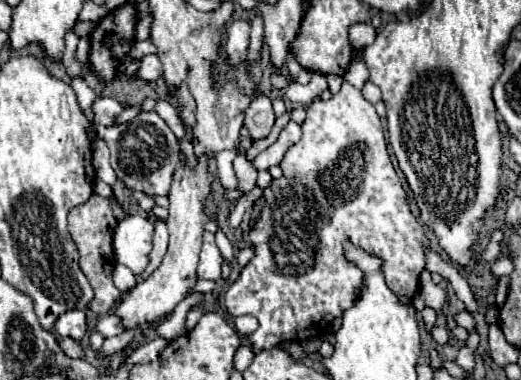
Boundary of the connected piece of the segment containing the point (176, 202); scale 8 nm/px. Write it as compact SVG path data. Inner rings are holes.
M198 157L196 169L190 171L186 165L186 159L182 159L178 171L174 173L172 179L172 189L168 195L170 201L170 217L166 221L168 231L170 231L170 243L168 251L162 259L162 265L152 273L150 279L138 281L136 287L122 299L122 303L116 309L116 315L122 317L122 323L126 329L146 323L146 321L158 321L164 315L172 313L174 307L186 297L188 289L196 283L196 267L198 267L198 255L200 255L200 245L202 245L202 225L208 221L208 217L202 211L202 201L210 197L210 187L212 187L212 173L208 169L206 157Z

